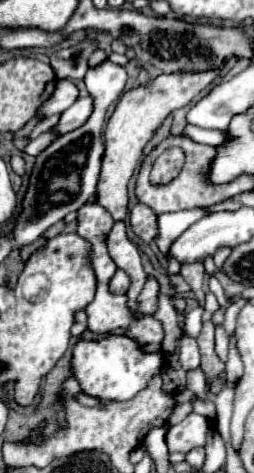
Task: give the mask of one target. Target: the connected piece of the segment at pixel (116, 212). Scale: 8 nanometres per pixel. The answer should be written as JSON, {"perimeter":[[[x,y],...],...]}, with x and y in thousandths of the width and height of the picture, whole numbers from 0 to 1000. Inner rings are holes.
{"perimeter":[[[858,148],[787,152],[787,156],[638,156],[559,186],[488,195],[449,241],[417,262],[417,279],[409,279],[417,326],[402,338],[402,364],[378,397],[378,427],[402,440],[417,440],[449,465],[496,465],[504,457],[496,393],[528,368],[528,355],[559,330],[559,313],[575,309],[575,300],[598,292],[614,271],[654,254],[654,245],[748,220],[803,186],[819,186],[843,173],[850,161]]]}

